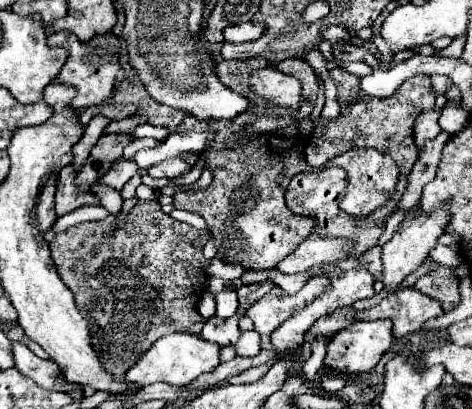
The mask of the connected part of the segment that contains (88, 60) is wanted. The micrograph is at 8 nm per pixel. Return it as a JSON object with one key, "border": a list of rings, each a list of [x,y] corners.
{"border":[[[108,32],[104,36],[94,36],[88,44],[74,40],[74,42],[70,42],[68,50],[70,50],[70,54],[66,58],[66,64],[62,66],[62,72],[56,76],[54,82],[76,88],[76,96],[70,100],[70,108],[82,110],[82,108],[102,104],[106,98],[112,96],[118,82],[122,82],[122,78],[124,78],[124,70],[118,66],[120,40],[112,32]]]}

